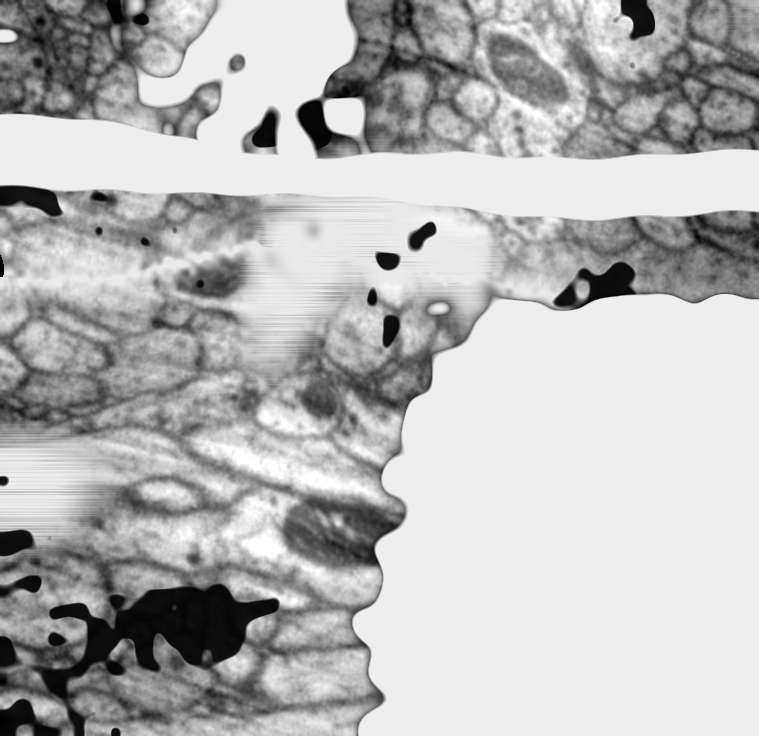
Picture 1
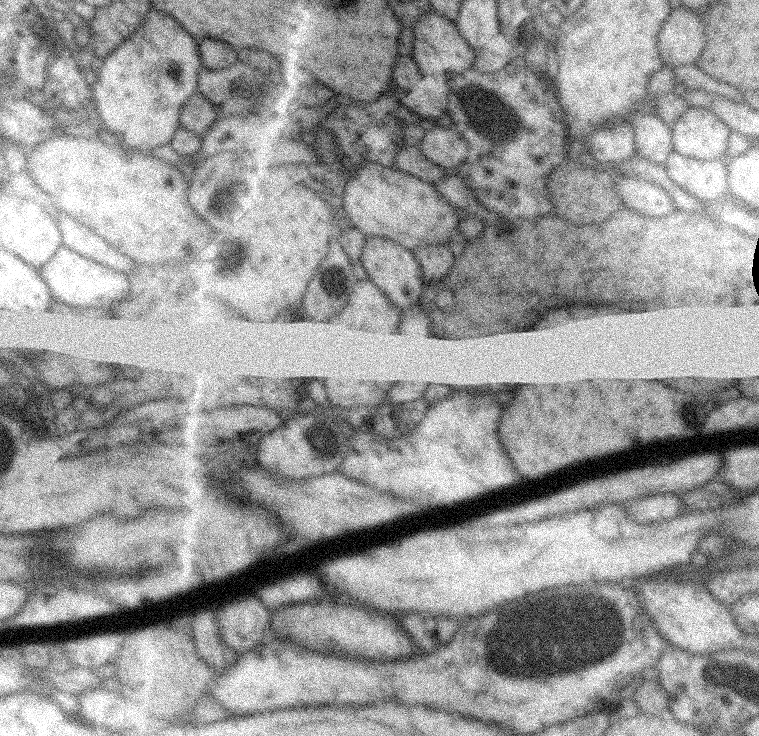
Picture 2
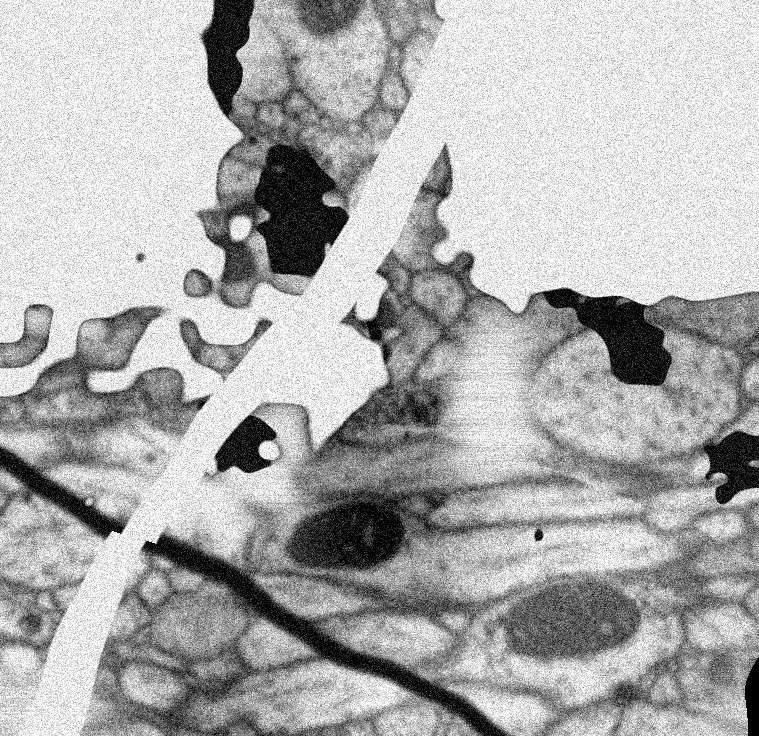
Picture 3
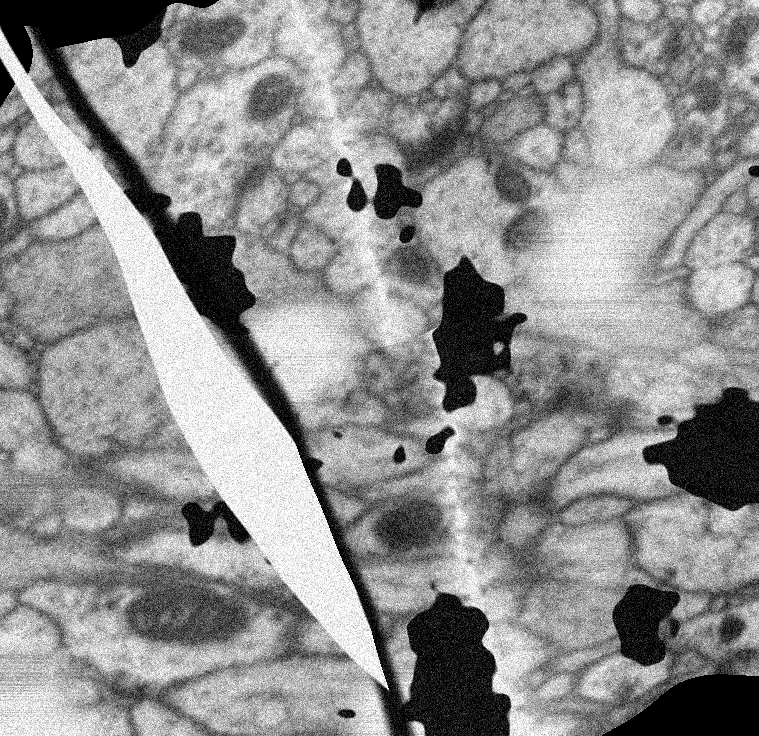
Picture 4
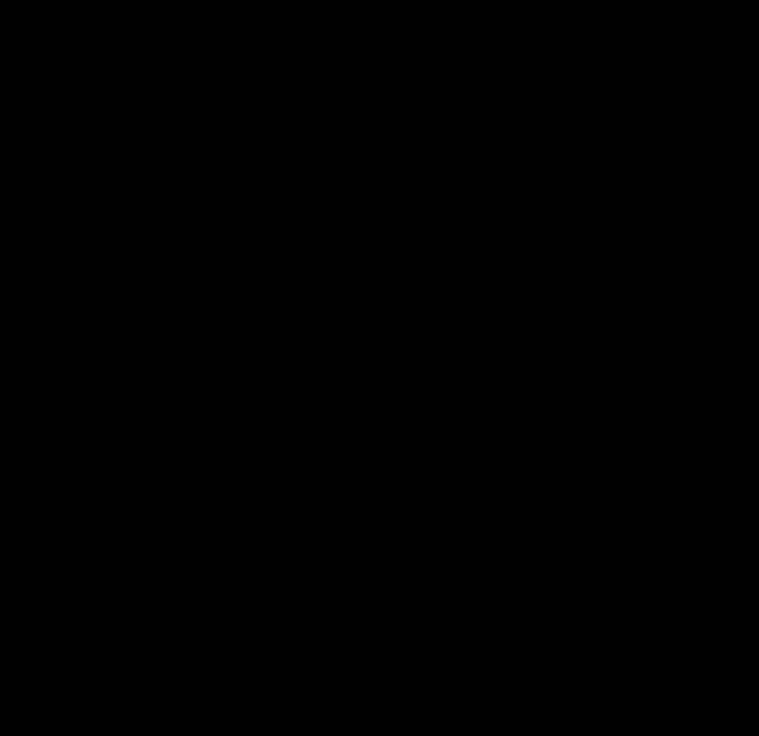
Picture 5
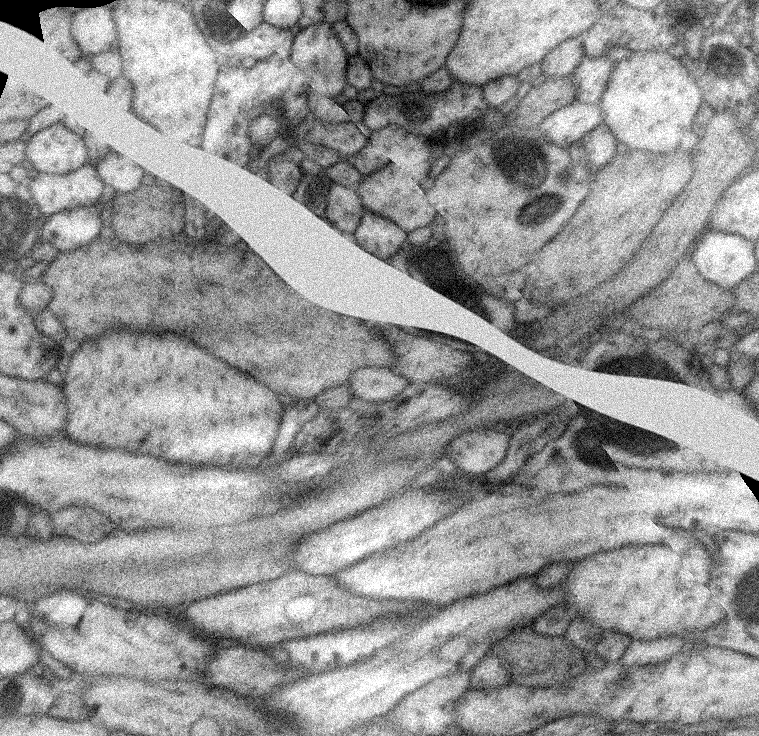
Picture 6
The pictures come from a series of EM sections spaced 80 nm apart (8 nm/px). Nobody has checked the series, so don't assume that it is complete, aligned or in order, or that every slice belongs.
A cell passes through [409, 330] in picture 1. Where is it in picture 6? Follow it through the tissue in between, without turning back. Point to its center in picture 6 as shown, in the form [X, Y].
[375, 385]

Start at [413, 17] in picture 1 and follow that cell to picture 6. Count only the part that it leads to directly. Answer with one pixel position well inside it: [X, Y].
[317, 72]

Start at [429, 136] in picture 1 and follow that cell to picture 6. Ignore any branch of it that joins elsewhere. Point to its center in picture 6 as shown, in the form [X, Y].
[408, 193]

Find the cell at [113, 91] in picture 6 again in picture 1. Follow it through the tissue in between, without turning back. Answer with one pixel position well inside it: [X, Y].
[678, 120]

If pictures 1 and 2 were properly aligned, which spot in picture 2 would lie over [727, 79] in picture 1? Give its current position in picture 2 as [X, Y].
[702, 101]

